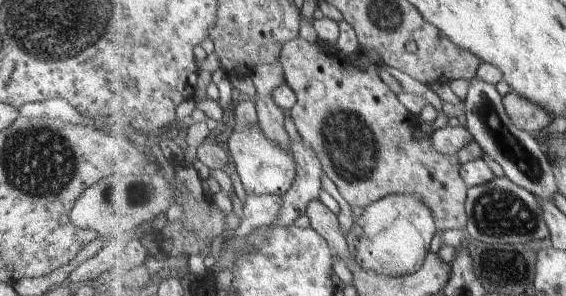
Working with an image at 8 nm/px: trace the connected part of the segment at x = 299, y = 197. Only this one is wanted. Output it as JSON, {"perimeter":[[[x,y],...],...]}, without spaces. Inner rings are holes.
{"perimeter":[[[304,138],[292,141],[293,155],[297,163],[297,176],[292,189],[285,196],[278,221],[272,226],[289,226],[307,213],[308,204],[321,197],[323,161],[316,148]]]}

